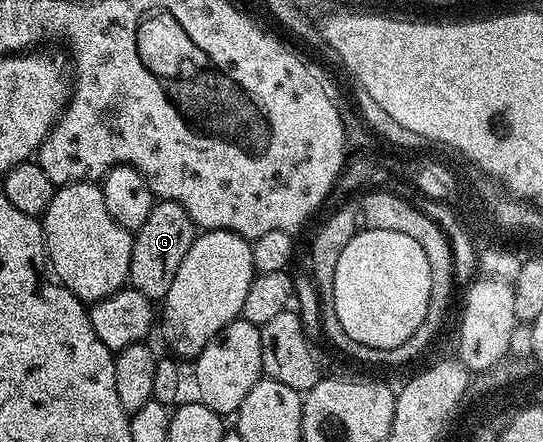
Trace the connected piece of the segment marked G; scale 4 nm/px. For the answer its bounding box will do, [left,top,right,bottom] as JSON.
[128,200,199,301]

